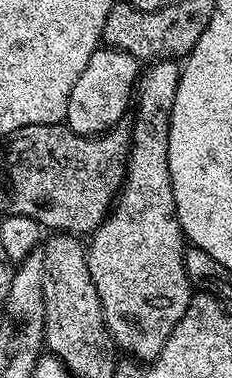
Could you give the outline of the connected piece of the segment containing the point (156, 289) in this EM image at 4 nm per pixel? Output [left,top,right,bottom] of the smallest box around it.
[86,59,194,361]

